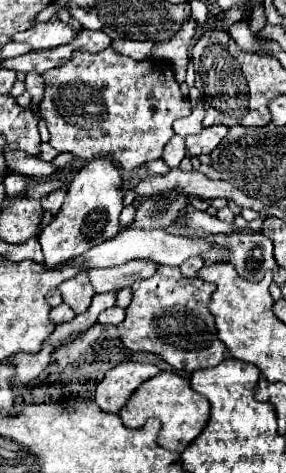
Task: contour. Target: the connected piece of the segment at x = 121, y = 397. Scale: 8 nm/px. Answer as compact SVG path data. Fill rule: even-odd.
M123 361L115 365L103 381L97 385L95 391L95 403L109 413L117 413L127 397L147 379L159 375L161 369L151 363L133 363L133 361Z

